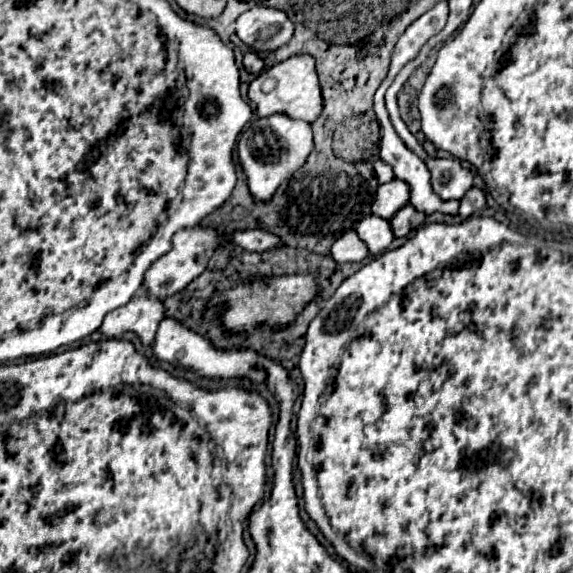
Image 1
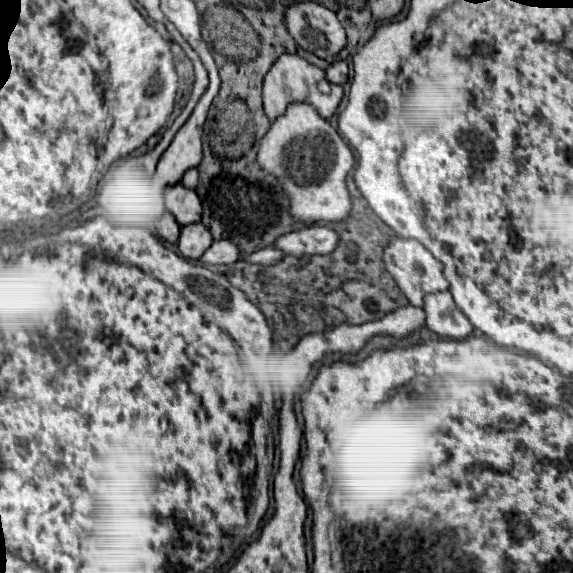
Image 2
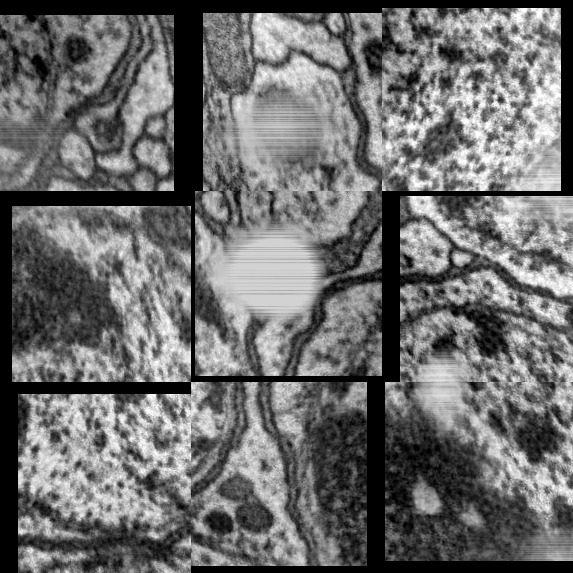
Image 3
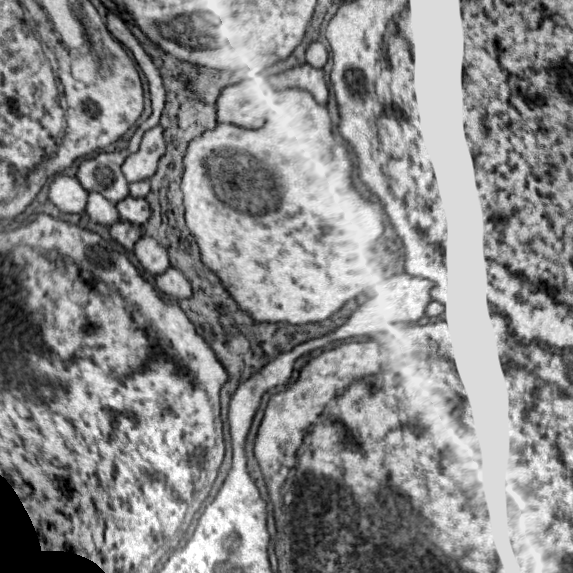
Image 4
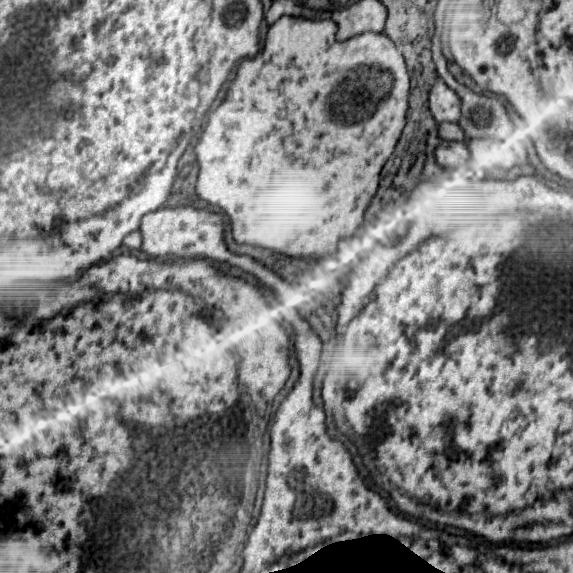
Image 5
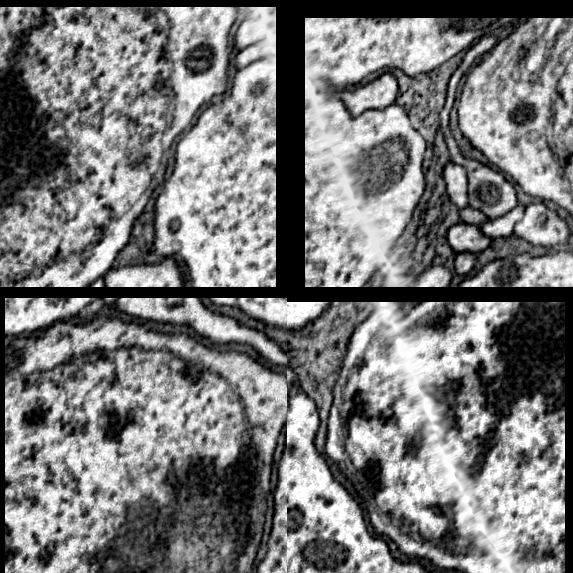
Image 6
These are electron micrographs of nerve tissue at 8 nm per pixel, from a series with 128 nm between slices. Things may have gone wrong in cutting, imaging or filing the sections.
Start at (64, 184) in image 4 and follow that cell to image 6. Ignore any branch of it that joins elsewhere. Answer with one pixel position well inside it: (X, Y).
(541, 227)

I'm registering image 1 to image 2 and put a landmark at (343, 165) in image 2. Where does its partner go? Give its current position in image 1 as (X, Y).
(243, 166)

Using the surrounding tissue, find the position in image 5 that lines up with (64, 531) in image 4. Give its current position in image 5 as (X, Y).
(505, 475)

